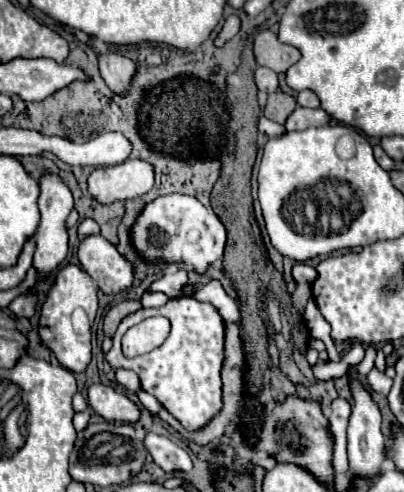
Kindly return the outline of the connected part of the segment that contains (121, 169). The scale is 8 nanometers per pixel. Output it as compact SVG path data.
M126 159L118 165L102 165L88 175L88 191L100 205L144 195L152 185L152 165L138 159Z

